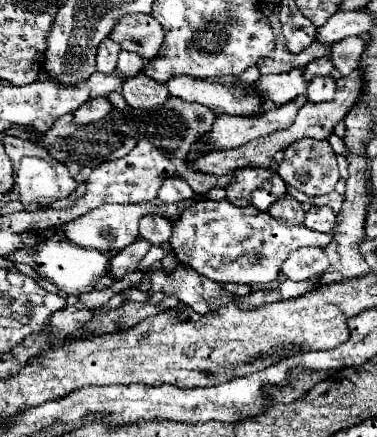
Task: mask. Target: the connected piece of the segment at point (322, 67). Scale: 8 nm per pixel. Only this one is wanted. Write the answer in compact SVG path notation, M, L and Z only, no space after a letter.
M324 57L324 59L314 59L308 63L308 69L306 69L306 81L312 81L316 75L330 75L332 71L332 61L330 57Z

